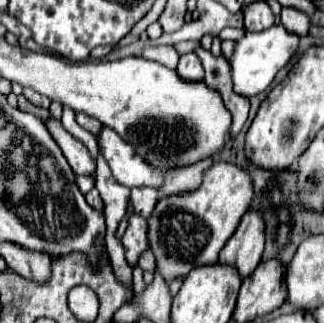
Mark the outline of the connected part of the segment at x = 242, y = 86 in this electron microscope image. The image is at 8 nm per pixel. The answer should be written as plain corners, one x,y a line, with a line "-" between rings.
274,23
272,27
256,33
246,33
242,39
236,41
234,55
230,57
232,63
232,81
234,81
234,91
246,97
252,97
260,91
264,91
276,73
288,65
288,61
294,57
300,45
300,35
290,33
282,23

